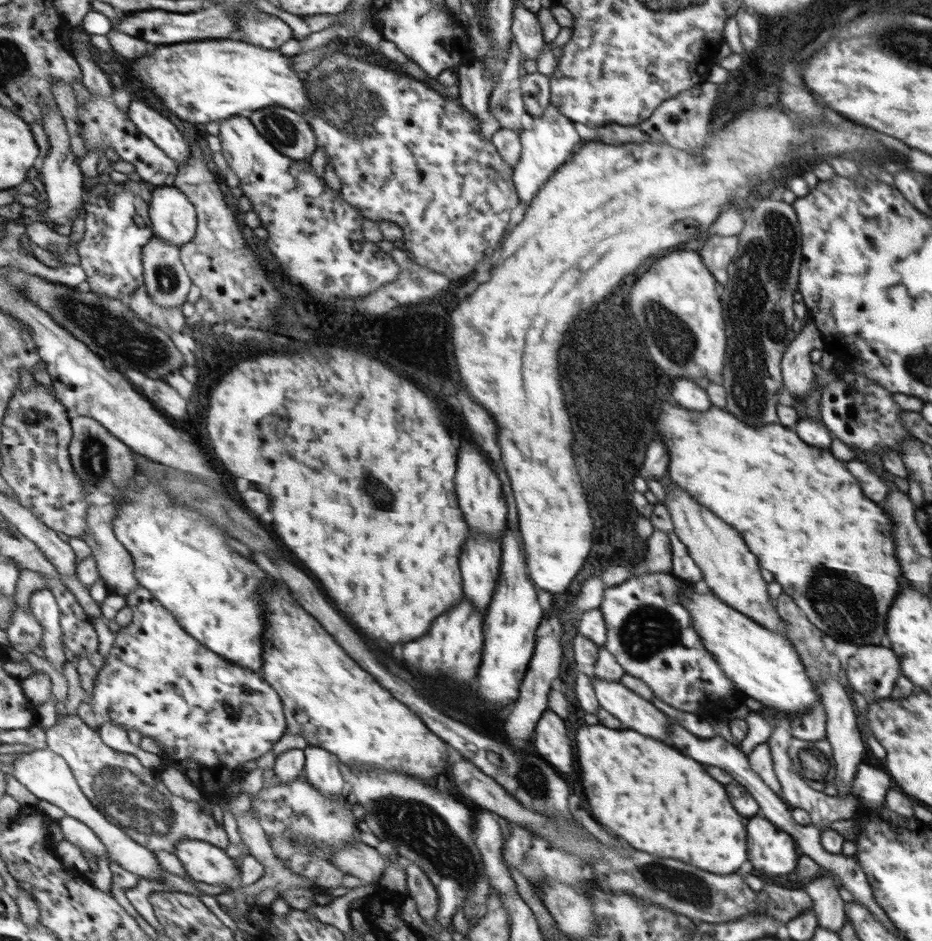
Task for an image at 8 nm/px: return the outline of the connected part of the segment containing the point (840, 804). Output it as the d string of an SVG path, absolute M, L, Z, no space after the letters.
M781 722L770 735L767 740L769 744L771 755L773 758L774 772L780 781L782 787L782 800L785 801L791 809L801 809L810 815L812 826L818 827L820 831L830 829L833 822L845 820L856 821L858 819L858 812L862 808L862 804L852 795L846 798L836 798L834 796L826 796L822 791L815 791L803 779L798 771L798 765L790 757L790 746L793 740L789 729L789 722Z

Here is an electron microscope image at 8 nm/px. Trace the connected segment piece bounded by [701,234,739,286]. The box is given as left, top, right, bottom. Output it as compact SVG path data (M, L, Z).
M716 234L712 236L706 246L702 248L703 259L706 260L708 268L712 268L716 280L726 286L729 281L727 275L728 265L732 262L732 256L736 254L738 248L738 238L734 236L722 236Z

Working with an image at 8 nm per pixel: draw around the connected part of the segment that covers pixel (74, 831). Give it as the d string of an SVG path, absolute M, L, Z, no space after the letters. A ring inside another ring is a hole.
M65 814L58 818L64 828L66 839L84 852L93 853L99 860L100 856L109 856L108 846L88 824Z

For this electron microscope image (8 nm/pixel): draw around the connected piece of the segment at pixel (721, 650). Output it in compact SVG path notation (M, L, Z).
M694 584L687 592L688 596L684 596L684 606L691 613L691 619L694 620L694 627L698 629L700 637L704 641L708 651L714 655L720 667L726 672L726 675L734 681L734 685L742 693L748 693L756 700L759 700L766 707L783 710L784 712L792 712L792 714L800 715L807 713L818 702L818 693L810 679L807 667L803 664L799 651L794 647L786 636L772 632L760 625L751 617L744 616L744 613L738 612L730 605L726 605L720 601L711 590L709 592L698 592Z

